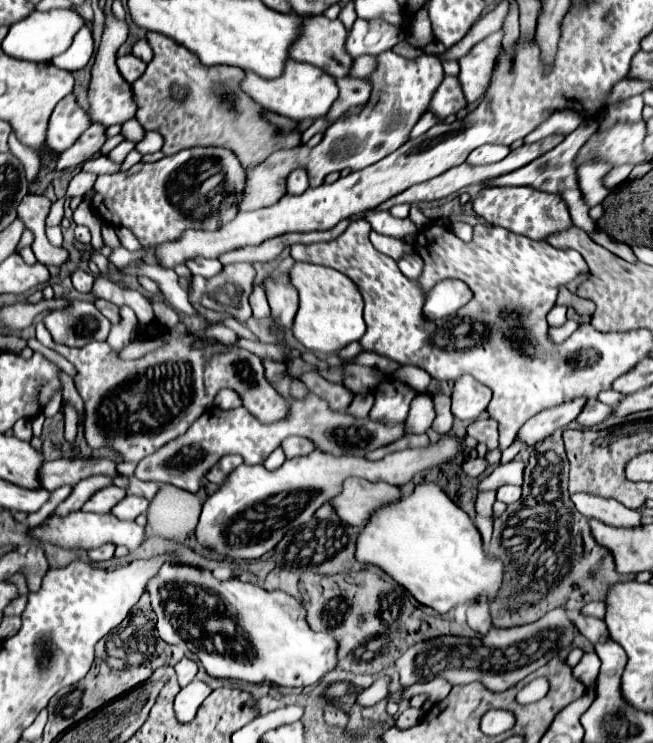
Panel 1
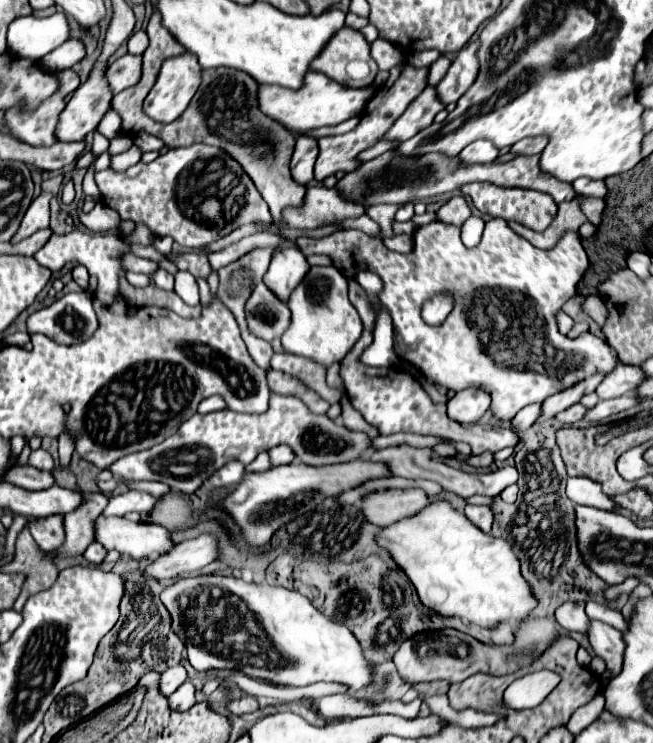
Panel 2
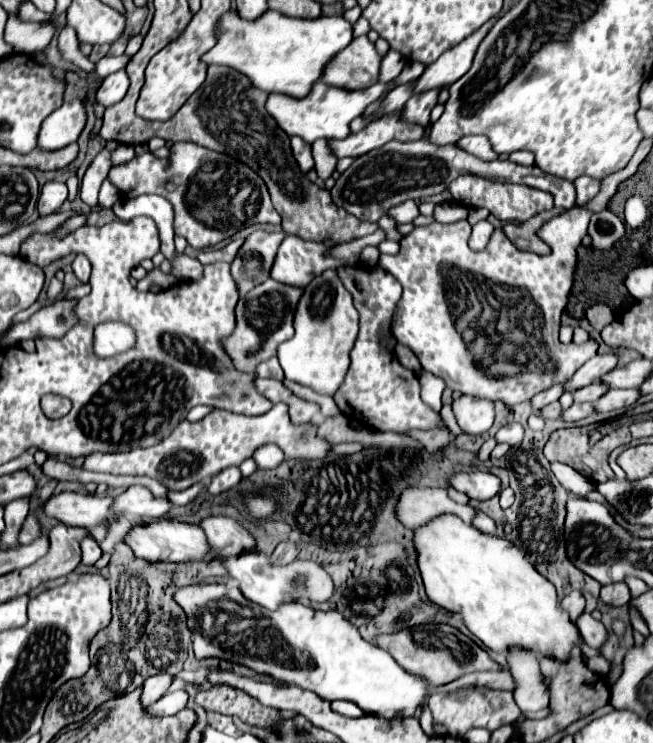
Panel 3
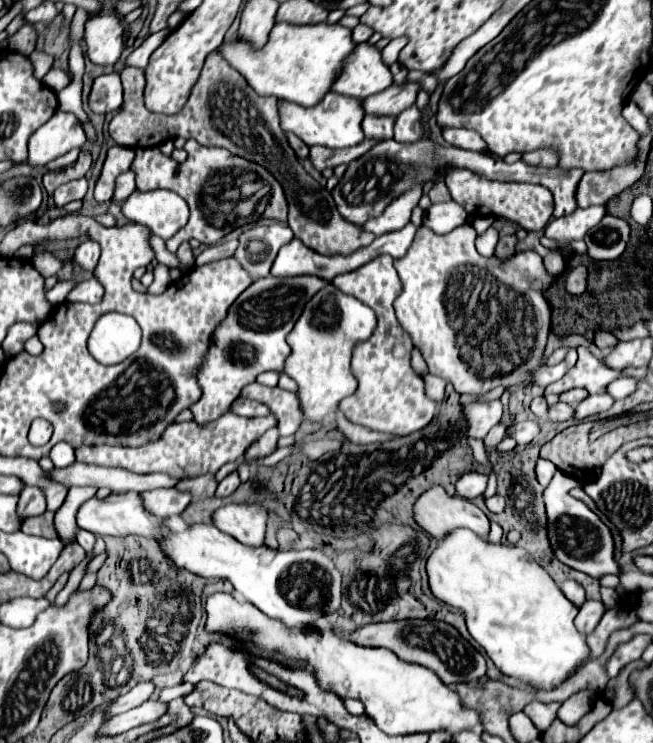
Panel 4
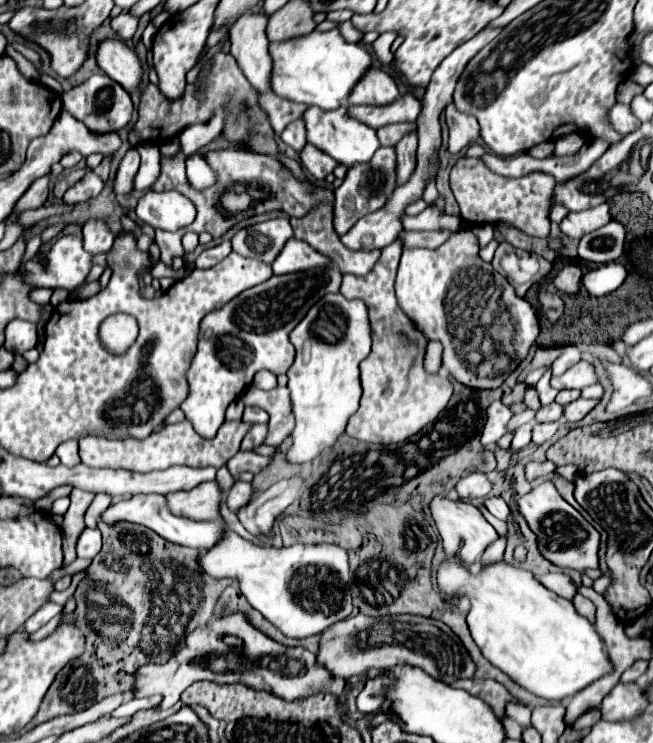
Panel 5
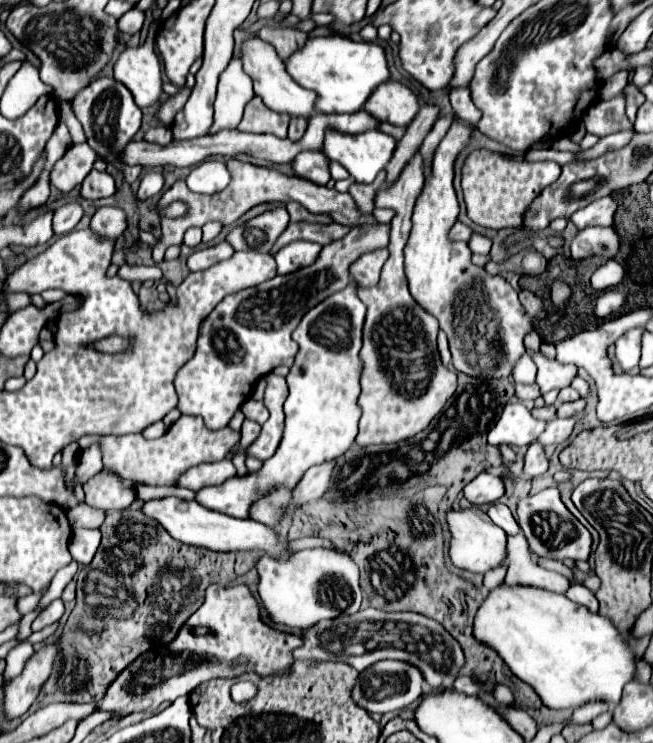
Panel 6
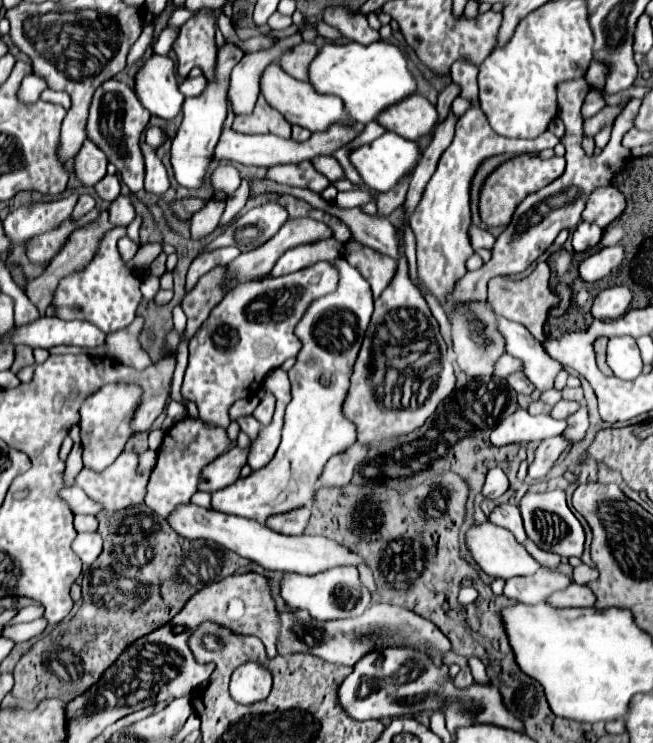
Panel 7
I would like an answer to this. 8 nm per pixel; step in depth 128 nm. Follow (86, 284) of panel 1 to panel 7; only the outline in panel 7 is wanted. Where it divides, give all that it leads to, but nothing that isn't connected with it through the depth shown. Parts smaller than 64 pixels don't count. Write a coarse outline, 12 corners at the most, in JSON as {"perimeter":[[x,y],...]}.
{"perimeter":[[120,194],[110,206],[110,224],[128,226],[134,220],[130,196]]}

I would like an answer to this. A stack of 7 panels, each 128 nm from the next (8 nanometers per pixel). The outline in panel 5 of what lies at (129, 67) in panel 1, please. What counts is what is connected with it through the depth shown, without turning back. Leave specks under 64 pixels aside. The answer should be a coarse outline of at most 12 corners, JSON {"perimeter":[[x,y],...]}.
{"perimeter":[[106,74],[64,92],[62,104],[92,132],[132,122],[128,92]]}

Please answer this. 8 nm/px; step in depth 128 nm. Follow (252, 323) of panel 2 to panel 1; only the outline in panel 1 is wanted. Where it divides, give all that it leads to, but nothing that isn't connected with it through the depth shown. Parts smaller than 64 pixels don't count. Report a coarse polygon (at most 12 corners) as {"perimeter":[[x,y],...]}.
{"perimeter":[[260,284],[250,294],[250,306],[256,318],[270,316],[270,306]]}

